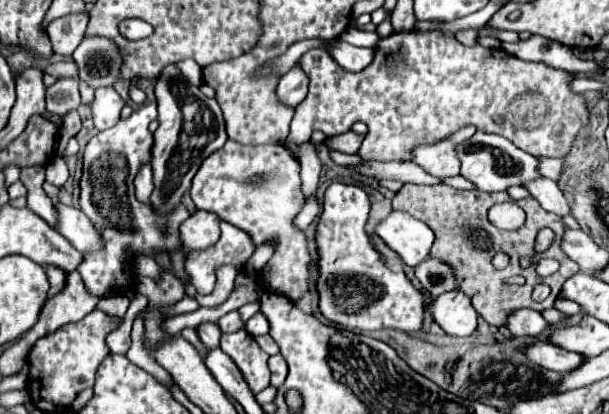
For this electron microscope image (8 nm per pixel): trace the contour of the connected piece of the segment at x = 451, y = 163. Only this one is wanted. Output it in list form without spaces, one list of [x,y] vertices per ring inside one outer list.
[[[472,126],[458,130],[450,138],[432,144],[432,146],[418,146],[414,150],[414,162],[420,164],[428,174],[438,178],[460,176],[460,164],[456,156],[456,146],[468,140],[476,130]]]

